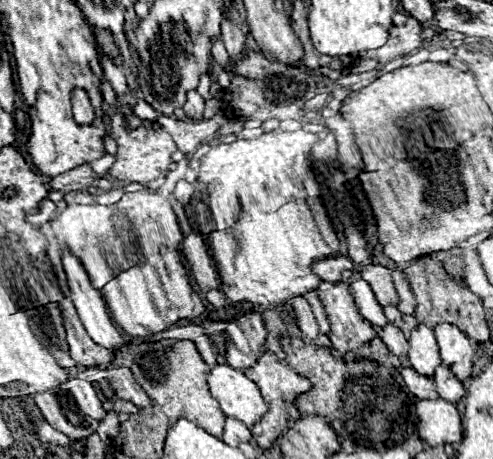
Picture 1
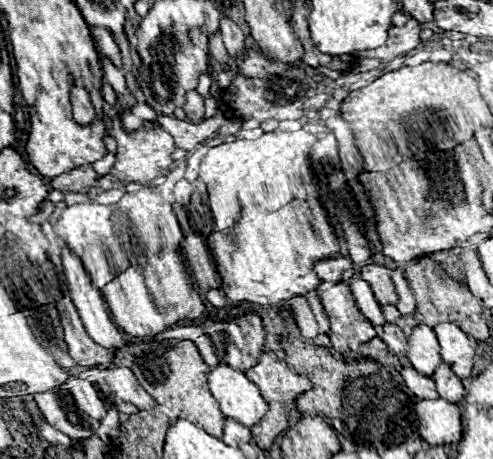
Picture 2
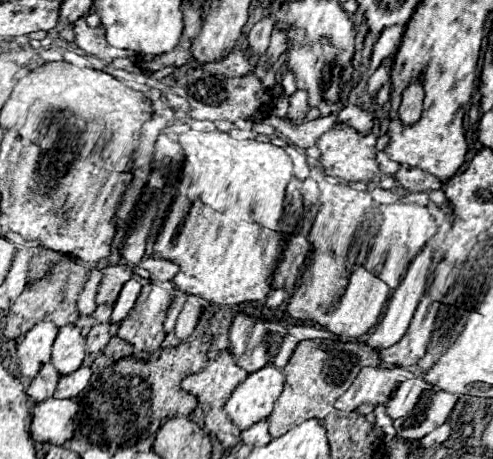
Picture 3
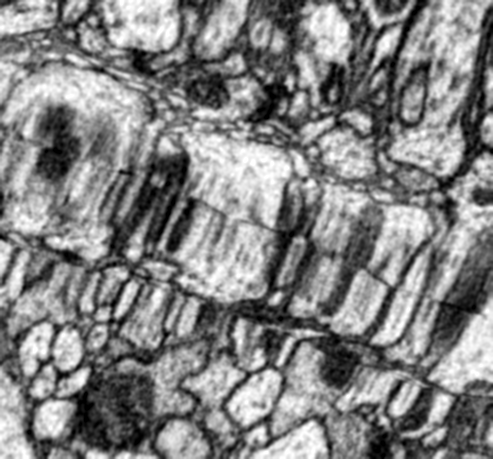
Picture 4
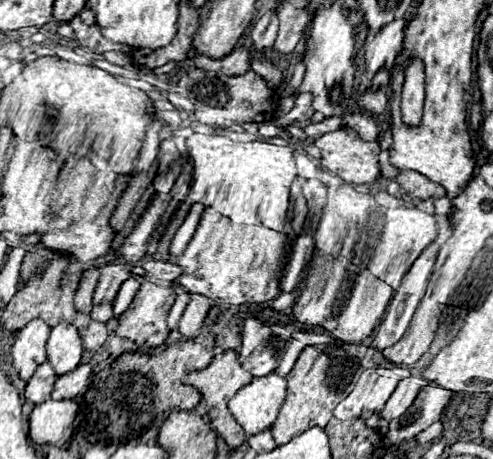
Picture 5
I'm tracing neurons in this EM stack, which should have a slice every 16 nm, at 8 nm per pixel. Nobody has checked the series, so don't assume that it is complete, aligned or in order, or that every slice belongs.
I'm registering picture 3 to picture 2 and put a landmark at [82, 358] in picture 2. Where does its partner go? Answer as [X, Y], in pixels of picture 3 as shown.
[410, 358]

